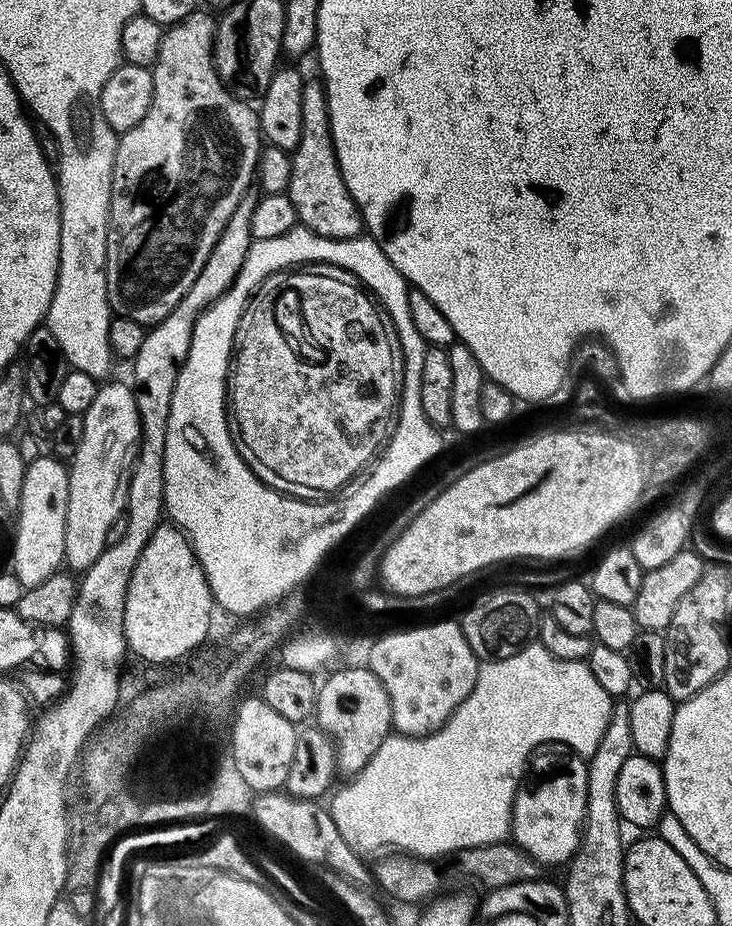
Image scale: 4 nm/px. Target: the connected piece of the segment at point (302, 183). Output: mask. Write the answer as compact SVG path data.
M309 79L302 90L302 138L290 155L292 169L286 194L294 202L297 221L326 238L345 240L361 235L360 211L354 198L350 198L350 190L346 190L346 182L342 182L330 130L328 95L319 79Z

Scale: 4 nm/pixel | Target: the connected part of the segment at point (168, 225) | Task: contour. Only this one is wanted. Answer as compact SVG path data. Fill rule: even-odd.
M197 10L191 12L182 22L171 25L165 31L158 58L152 65L152 77L154 78L154 102L150 102L150 110L146 110L146 118L134 126L134 130L126 130L119 133L116 141L116 157L114 158L114 170L112 171L112 197L110 198L110 218L108 219L108 267L106 268L106 294L108 305L113 313L122 318L130 318L134 322L145 326L157 324L194 286L194 278L206 266L206 258L210 258L210 250L214 250L214 242L226 230L226 222L230 222L230 214L238 206L238 202L244 197L245 192L253 187L256 174L256 163L260 160L262 147L262 133L260 130L260 117L257 109L248 104L243 104L236 96L231 96L229 85L225 84L216 72L216 64L212 61L212 43L216 37L215 15Z

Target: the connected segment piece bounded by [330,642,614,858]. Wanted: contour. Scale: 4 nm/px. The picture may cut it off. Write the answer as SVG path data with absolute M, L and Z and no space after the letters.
M539 642L529 643L510 658L481 663L474 690L438 731L428 736L389 734L364 769L355 773L345 788L337 787L331 793L334 826L338 826L338 834L346 838L348 845L361 854L395 850L410 856L437 858L454 851L463 840L483 841L484 828L491 824L496 828L509 827L512 802L522 784L520 775L532 751L539 744L572 744L575 755L592 756L598 750L598 742L602 742L602 734L606 734L613 707L613 696L602 690L588 663L554 658Z

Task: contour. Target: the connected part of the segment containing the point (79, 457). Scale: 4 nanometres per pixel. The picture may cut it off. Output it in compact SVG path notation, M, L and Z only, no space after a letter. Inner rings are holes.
M127 383L124 384L100 384L98 394L94 398L94 406L84 412L84 429L82 430L82 442L78 450L72 455L68 468L68 485L70 486L70 498L66 510L66 542L64 543L64 564L69 569L83 570L89 568L102 554L102 550L108 547L106 534L114 518L124 515L126 506L126 494L130 486L130 474L134 466L136 451L140 445L140 419L138 418L138 406L134 402L134 394Z

